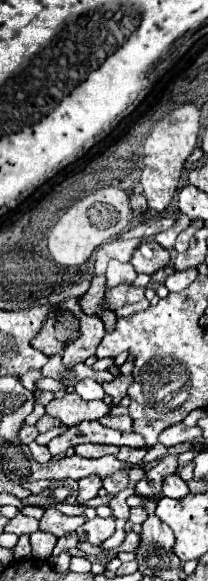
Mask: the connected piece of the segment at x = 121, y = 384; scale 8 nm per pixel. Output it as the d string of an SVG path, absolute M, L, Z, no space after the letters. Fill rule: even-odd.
M119 374L119 376L115 376L111 382L103 384L105 392L107 392L109 396L113 396L113 404L119 404L121 398L127 396L127 388L129 388L131 380L133 380L131 376L123 376L123 374Z

